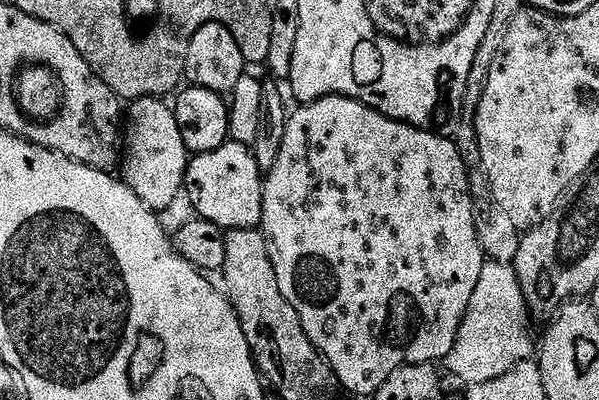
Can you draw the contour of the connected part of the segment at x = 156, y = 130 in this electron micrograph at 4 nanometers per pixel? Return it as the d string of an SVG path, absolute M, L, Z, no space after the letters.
M161 98L147 100L134 100L128 105L127 119L123 124L123 179L134 194L144 204L158 206L157 204L169 204L178 195L182 195L185 186L185 172L189 168L191 153L185 147L183 134L179 134L179 122L175 118L173 108L165 105Z

